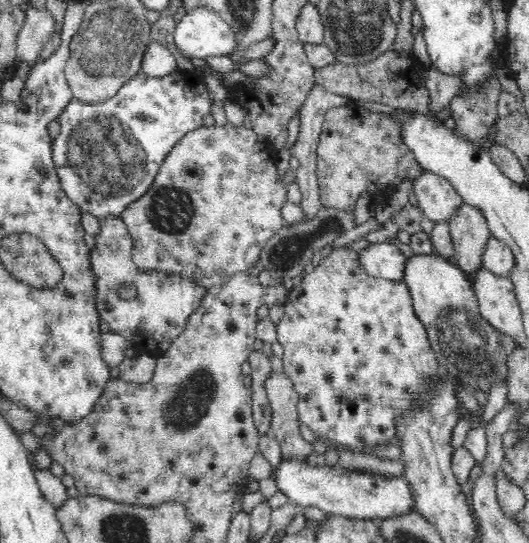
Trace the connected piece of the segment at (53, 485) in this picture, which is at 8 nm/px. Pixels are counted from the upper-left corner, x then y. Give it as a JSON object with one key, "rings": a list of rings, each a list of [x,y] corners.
{"rings":[[[34,453],[27,454],[27,460],[33,469],[36,482],[40,487],[43,497],[47,499],[58,511],[65,508],[69,500],[67,486],[59,476],[55,476],[48,467],[39,467]]]}

